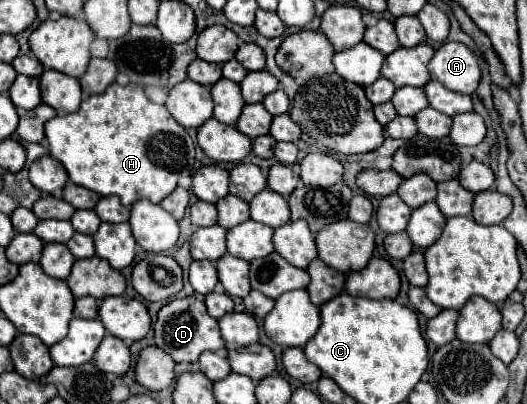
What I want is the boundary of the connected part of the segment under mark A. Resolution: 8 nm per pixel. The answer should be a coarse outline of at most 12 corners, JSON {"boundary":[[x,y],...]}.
{"boundary":[[443,43],[431,77],[471,95],[481,81],[479,57],[463,43]]}

